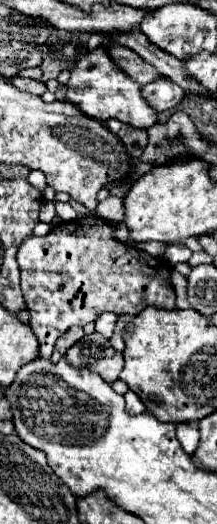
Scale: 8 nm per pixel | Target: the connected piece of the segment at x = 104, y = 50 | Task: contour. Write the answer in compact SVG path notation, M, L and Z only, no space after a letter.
M101 44L79 58L77 64L71 68L71 78L65 86L67 100L83 110L83 114L87 114L89 118L97 118L101 122L115 118L135 128L149 128L157 122L157 110L151 110L151 104L147 104L147 100L141 96L141 84L131 82L131 78L127 78L119 70L109 54L109 44Z

